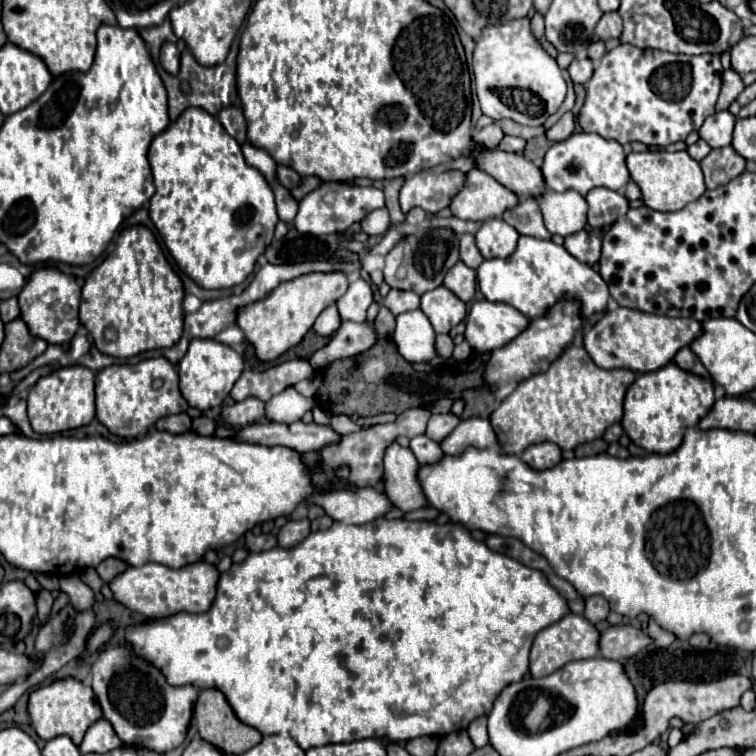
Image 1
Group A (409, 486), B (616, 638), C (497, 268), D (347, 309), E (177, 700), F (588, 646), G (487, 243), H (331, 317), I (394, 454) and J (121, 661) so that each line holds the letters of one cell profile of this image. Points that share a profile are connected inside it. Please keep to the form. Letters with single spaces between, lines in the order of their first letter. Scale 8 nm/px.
A I
B
C
D
E J
F
G
H

